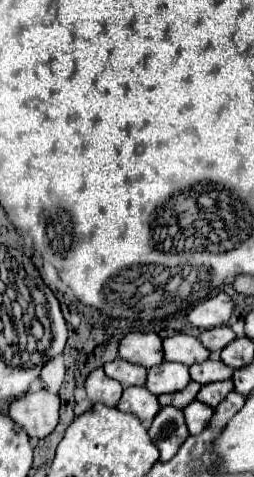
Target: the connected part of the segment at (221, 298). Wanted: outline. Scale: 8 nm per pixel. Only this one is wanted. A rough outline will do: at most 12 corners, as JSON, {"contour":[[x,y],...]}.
{"contour":[[218,293],[188,309],[186,319],[198,329],[224,325],[232,301]]}

